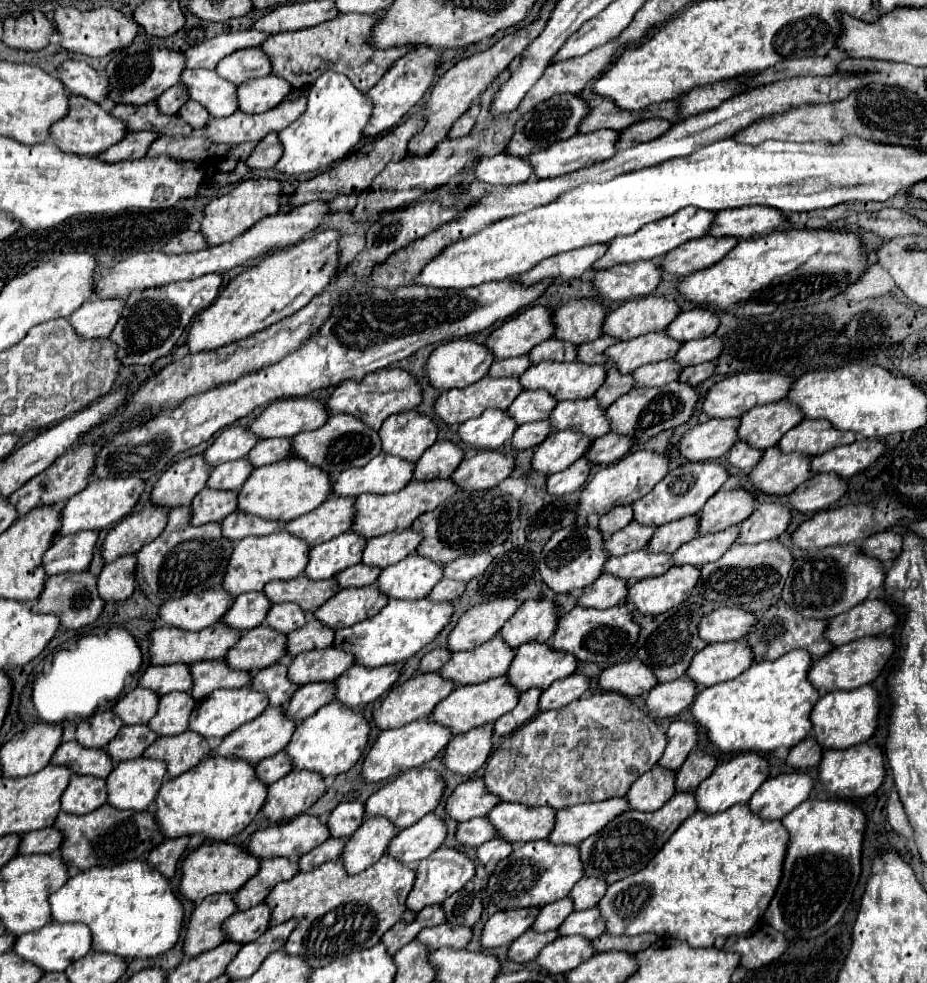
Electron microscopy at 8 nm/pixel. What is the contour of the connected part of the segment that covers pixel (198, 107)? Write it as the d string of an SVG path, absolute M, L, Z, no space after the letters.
M189 99L189 101L183 105L183 109L179 109L179 117L183 117L193 129L199 129L199 127L203 127L203 125L209 121L207 109L205 109L201 103L193 101L193 99Z

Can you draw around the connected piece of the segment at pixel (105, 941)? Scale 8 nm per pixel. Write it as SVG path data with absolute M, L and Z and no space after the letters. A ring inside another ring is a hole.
M145 859L125 861L115 867L95 867L71 877L57 893L49 897L53 921L85 923L93 933L93 949L115 953L123 959L157 957L179 941L183 931L183 905L171 887L171 881L161 875ZM147 897L157 897L147 903Z

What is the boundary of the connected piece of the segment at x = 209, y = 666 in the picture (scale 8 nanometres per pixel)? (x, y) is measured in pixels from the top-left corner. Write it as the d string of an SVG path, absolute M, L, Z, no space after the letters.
M225 659L193 663L191 665L191 675L193 675L191 695L195 697L195 701L203 701L215 689L247 687L247 685L251 685L251 679L253 679L251 671L231 669L225 663Z

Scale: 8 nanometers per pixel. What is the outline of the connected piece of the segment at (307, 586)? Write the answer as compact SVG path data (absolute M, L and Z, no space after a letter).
M299 575L297 579L289 581L271 581L263 591L267 597L271 597L271 603L291 601L301 605L305 611L315 611L339 591L339 583L323 583Z

